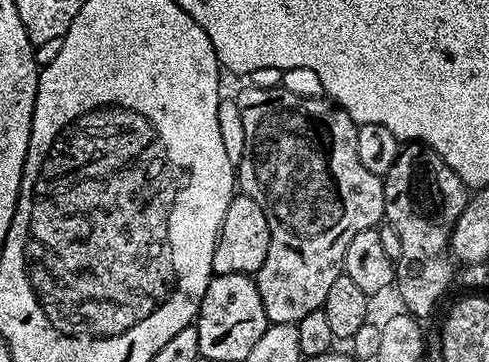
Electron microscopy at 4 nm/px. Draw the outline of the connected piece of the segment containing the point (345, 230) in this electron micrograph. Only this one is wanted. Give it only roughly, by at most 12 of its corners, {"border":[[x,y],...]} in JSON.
{"border":[[234,96],[237,187],[269,221],[268,324],[320,310],[384,222],[359,127],[327,97]]}

